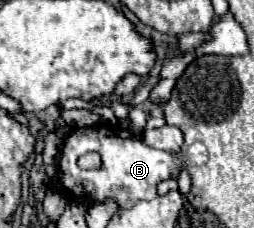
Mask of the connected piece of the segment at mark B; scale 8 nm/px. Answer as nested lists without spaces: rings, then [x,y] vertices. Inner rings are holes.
[[[90,126],[74,128],[72,134],[62,144],[62,156],[58,162],[58,186],[68,184],[66,194],[76,200],[102,202],[106,198],[116,198],[120,208],[132,208],[138,200],[152,200],[156,196],[156,184],[166,178],[176,178],[182,170],[182,162],[176,154],[150,148],[142,138],[130,134],[120,126]],[[88,152],[100,152],[100,170],[82,170],[78,158]]]

